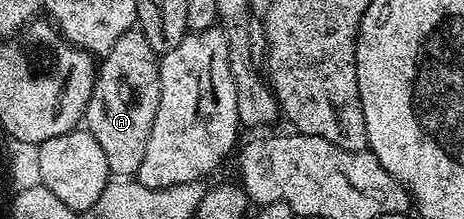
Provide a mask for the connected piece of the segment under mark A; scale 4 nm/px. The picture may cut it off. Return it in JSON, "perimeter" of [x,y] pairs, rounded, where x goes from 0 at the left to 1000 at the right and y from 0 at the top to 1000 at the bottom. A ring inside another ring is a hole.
{"perimeter":[[[300,137],[263,155],[211,292],[211,342],[194,466],[181,507],[179,562],[203,648],[228,703],[228,758],[250,813],[291,808],[306,721],[315,721],[315,648],[332,575],[345,461],[345,297],[341,247]]]}

